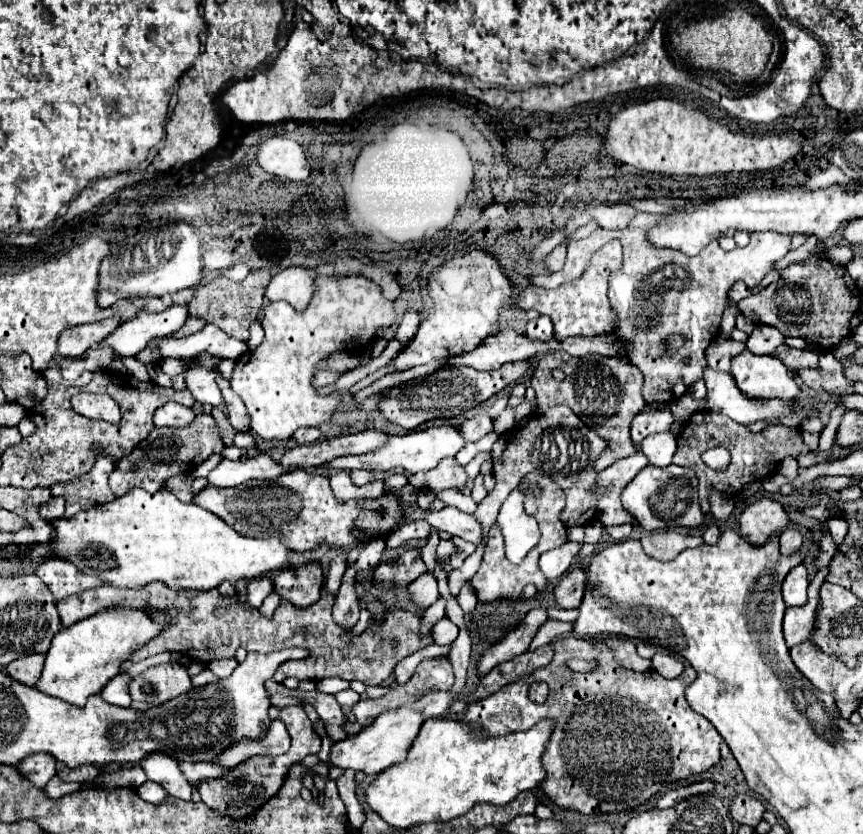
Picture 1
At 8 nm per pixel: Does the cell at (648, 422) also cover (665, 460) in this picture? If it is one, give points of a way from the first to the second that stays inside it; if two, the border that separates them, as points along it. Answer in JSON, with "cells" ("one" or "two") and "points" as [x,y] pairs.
{"cells":"two","points":[[638,447],[640,446],[640,443],[642,443],[643,440],[645,440],[646,437],[649,437],[652,434],[673,430]]}

